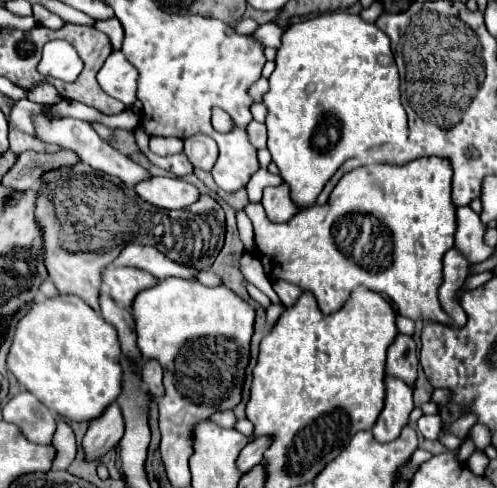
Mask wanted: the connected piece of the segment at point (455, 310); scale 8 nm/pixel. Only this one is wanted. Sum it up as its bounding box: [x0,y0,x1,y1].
[439,248,469,328]

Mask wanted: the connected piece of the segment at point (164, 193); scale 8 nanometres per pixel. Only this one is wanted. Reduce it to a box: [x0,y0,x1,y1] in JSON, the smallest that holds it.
[133,178,199,210]

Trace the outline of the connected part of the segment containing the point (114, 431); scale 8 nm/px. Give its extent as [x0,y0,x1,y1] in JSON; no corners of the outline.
[83,402,123,460]

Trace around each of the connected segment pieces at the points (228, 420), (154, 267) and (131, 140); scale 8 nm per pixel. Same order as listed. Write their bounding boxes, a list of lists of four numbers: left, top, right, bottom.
[[209,410,237,428],[113,244,193,280],[93,124,139,156]]

